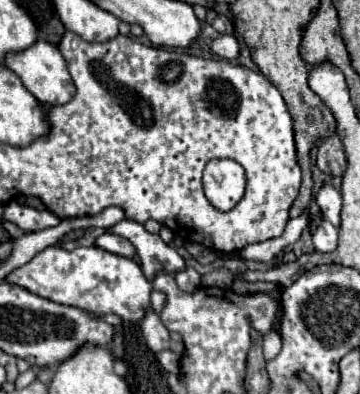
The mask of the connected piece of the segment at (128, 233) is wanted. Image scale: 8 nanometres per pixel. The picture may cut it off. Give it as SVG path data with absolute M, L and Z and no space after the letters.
M122 219L116 225L108 227L106 231L120 235L134 245L136 255L142 265L142 271L148 281L152 281L162 271L164 273L178 273L178 271L186 269L184 259L170 245L166 245L158 235L148 233L144 229L144 225L140 225L136 221Z

